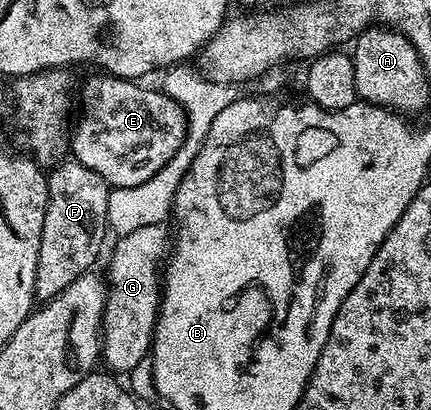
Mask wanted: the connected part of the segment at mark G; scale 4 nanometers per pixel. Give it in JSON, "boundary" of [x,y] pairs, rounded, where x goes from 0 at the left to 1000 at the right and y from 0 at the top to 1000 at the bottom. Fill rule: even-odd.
{"boundary":[[[381,541],[339,546],[339,556],[316,556],[299,571],[281,571],[267,583],[269,602],[251,629],[246,695],[251,729],[241,754],[237,798],[237,883],[253,905],[306,902],[325,880],[346,871],[353,851],[353,812],[362,805],[362,776],[371,768],[376,724],[376,651],[394,620],[394,561]]]}

